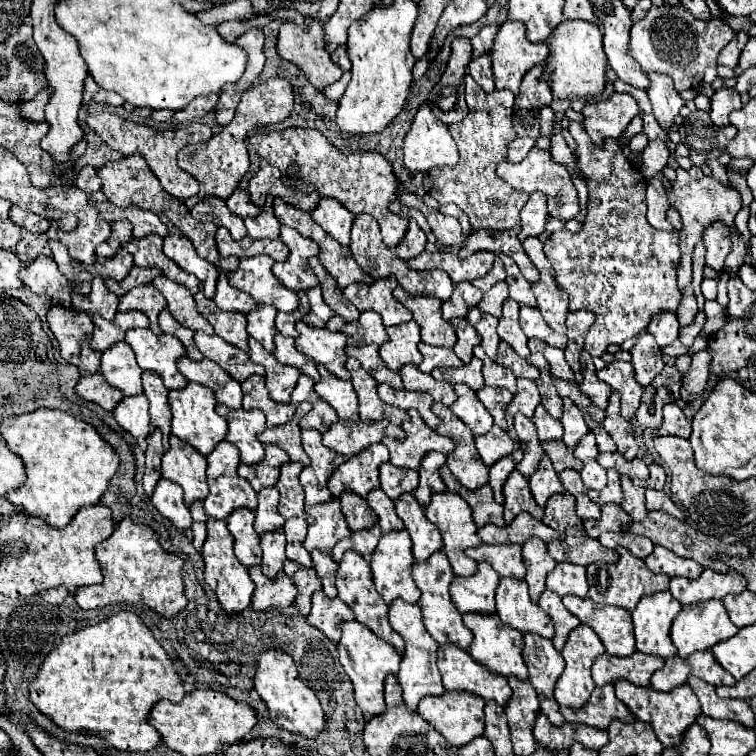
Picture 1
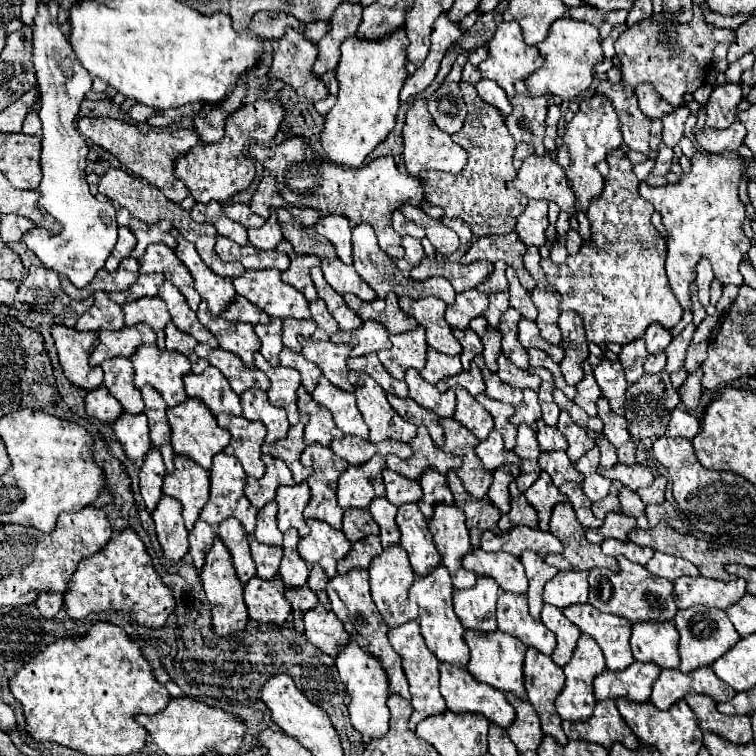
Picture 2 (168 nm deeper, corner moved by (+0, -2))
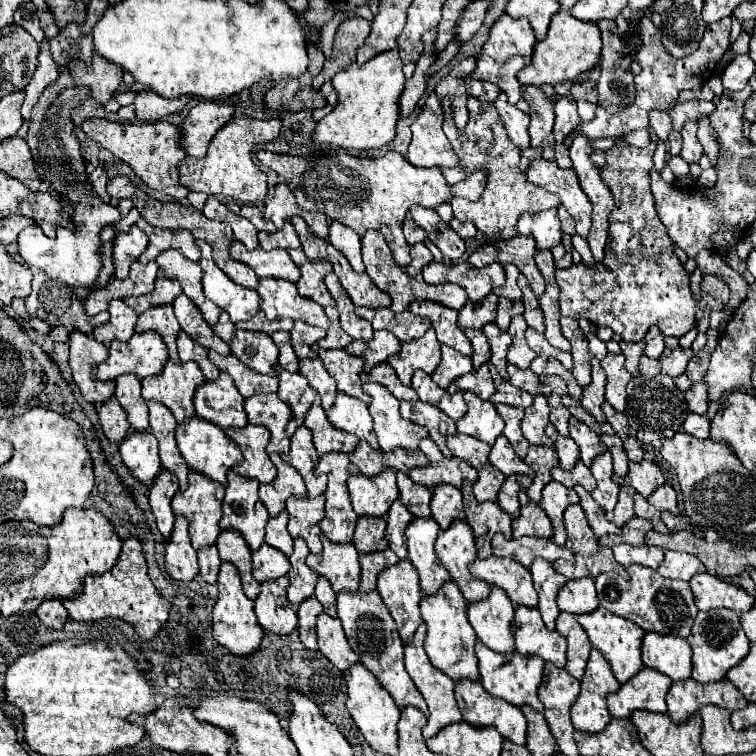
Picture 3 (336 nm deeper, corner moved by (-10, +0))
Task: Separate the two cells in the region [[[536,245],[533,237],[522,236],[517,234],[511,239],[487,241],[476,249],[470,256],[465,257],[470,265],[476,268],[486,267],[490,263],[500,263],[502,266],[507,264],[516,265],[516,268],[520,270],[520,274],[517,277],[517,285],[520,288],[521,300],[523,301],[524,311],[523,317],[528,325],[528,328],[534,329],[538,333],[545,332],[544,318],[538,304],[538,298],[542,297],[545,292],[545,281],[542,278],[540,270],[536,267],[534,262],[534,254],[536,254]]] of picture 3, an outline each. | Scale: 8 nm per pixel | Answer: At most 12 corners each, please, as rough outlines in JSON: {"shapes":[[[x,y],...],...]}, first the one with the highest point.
{"shapes":[[[533,237],[487,241],[465,259],[476,268],[516,265],[534,296],[545,281]],[[525,275],[517,277],[523,317],[528,328],[544,333],[538,298]]]}

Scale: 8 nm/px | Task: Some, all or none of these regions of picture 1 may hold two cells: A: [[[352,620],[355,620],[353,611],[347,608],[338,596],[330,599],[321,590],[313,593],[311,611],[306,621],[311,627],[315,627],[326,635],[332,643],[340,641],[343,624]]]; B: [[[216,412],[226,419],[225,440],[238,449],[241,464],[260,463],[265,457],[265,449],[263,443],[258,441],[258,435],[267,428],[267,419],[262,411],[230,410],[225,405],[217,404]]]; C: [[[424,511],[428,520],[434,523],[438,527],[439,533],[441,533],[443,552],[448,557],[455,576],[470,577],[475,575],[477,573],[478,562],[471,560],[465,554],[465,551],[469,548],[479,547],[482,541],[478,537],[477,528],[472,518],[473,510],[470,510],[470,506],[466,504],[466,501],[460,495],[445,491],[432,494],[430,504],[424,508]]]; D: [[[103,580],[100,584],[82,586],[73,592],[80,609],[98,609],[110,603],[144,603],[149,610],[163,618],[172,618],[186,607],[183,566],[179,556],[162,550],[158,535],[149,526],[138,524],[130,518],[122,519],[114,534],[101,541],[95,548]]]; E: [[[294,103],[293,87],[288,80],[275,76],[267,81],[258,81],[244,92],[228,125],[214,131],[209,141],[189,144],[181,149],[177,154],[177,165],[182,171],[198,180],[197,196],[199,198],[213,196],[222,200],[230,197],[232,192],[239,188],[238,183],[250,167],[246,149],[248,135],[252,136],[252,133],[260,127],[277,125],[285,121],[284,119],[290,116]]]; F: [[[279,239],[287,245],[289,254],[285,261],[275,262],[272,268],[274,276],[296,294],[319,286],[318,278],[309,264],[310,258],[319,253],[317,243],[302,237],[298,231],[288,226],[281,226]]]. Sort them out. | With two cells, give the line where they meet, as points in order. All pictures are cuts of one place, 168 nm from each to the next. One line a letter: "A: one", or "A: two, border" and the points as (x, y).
A: one
B: one
C: one
D: one
E: one
F: one

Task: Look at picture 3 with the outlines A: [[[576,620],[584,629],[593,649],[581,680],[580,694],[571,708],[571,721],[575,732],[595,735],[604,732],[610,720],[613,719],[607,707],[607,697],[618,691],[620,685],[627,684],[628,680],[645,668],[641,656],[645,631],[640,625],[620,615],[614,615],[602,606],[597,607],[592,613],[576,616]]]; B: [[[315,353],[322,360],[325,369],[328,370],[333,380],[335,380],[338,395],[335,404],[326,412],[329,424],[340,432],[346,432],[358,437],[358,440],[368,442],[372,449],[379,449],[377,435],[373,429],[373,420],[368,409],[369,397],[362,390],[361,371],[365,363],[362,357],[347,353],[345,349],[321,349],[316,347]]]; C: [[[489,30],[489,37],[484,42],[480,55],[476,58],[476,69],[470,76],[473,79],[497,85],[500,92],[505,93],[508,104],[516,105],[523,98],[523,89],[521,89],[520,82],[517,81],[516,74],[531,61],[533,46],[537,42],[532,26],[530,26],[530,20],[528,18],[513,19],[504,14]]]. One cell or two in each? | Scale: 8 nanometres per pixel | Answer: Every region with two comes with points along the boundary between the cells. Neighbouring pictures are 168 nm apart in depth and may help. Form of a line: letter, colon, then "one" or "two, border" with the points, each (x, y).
A: two, border (593, 648), (603, 656), (611, 669), (612, 675), (620, 684)
B: two, border (338, 392), (354, 396), (367, 403)
C: one

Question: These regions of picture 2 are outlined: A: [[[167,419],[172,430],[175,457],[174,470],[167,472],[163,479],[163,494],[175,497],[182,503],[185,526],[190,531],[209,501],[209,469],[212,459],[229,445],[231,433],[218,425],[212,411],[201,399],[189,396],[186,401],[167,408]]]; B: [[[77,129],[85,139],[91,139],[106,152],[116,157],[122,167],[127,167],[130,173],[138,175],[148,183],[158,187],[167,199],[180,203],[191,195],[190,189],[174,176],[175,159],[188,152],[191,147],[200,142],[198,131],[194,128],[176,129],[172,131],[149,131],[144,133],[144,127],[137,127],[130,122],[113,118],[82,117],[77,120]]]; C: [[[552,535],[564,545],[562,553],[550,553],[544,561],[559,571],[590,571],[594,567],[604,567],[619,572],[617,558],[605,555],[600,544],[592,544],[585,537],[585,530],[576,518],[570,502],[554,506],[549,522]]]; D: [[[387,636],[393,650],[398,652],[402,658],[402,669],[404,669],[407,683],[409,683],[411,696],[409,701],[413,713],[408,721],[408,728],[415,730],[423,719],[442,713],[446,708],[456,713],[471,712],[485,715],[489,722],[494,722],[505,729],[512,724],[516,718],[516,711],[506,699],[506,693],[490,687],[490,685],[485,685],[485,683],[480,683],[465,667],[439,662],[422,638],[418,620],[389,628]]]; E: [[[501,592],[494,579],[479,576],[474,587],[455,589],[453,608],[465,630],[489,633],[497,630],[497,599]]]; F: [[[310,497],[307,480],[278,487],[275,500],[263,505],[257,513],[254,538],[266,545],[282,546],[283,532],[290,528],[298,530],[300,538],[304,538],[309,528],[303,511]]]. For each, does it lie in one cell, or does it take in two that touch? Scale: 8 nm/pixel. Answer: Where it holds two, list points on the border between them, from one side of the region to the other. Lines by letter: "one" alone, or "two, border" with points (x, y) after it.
A: two, border (175, 454), (185, 454), (208, 470)
B: one
C: one
D: two, border (439, 662), (438, 690), (447, 707)
E: one
F: two, border (275, 499), (278, 507), (276, 523), (283, 531)

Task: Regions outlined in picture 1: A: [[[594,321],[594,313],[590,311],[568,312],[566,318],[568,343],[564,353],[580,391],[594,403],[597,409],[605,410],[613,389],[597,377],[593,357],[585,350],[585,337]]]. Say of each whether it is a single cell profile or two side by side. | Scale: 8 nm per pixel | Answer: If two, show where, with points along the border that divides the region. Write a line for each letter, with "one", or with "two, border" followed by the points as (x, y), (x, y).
A: two, border (584, 350), (579, 354), (582, 373), (579, 384)

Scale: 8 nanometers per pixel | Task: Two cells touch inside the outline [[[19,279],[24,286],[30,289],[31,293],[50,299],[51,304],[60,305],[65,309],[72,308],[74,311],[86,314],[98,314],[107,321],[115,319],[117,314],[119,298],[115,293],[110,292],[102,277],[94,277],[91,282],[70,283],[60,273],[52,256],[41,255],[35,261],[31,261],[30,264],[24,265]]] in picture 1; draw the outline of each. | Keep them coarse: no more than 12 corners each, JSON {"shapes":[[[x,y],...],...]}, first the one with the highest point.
{"shapes":[[[52,256],[24,265],[19,279],[31,293],[71,308],[73,293],[87,296],[89,282],[70,283]],[[100,276],[89,284],[87,296],[72,294],[71,308],[115,319],[118,296]]]}

